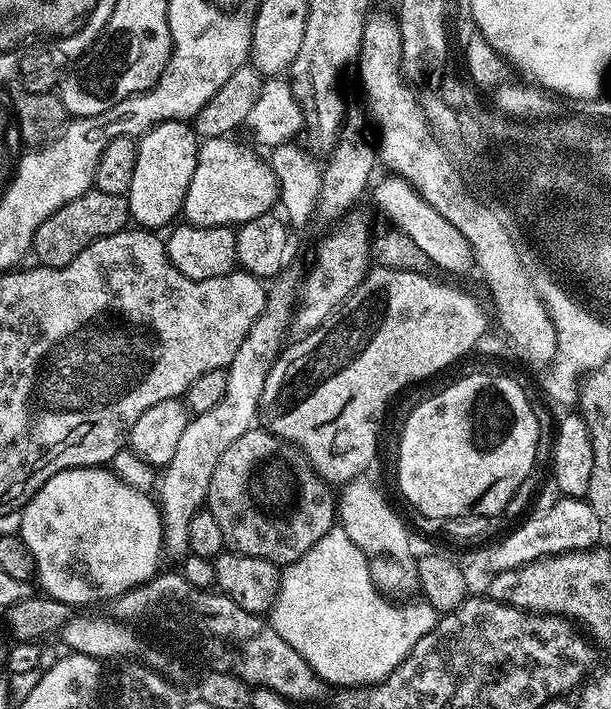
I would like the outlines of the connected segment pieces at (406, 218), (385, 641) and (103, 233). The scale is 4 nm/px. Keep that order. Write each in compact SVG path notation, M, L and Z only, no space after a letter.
M388 174L385 177L385 180L375 181L370 196L376 199L377 206L392 219L391 223L410 238L414 238L414 246L418 246L418 250L422 250L422 254L431 263L433 260L438 267L445 268L456 276L462 272L471 273L474 268L474 254L470 250L470 242L466 242L466 238L462 238L460 231L454 230L454 226L450 226L450 222L446 222L446 218L442 218L442 214L438 214L434 206L427 204L399 176Z
M333 526L327 534L322 538L318 538L318 542L314 542L314 546L310 550L306 550L306 554L302 554L302 558L298 558L292 564L287 565L280 577L278 598L276 599L276 605L272 607L270 613L271 626L274 630L278 630L278 634L282 634L282 638L286 638L286 642L290 642L290 646L294 646L294 650L298 650L298 654L302 654L302 658L320 675L325 685L341 684L344 688L352 688L355 684L373 686L380 683L381 680L385 680L407 658L410 650L414 650L418 638L430 634L430 630L438 619L438 613L426 602L419 602L420 604L391 604L387 600L389 597L381 591L378 584L372 581L372 572L368 569L368 564L370 564L369 557L365 556L364 552L347 537L346 530L340 526Z
M93 186L86 194L74 198L74 202L66 202L62 210L54 210L54 214L50 214L50 218L46 218L42 226L38 226L32 239L31 255L34 260L36 256L37 265L61 268L74 262L74 258L78 258L78 254L82 254L86 246L125 231L129 224L127 196L105 194Z

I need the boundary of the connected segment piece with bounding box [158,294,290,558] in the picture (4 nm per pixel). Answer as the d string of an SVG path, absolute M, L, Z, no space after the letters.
M275 294L269 295L268 301L264 303L264 309L262 314L256 319L254 326L250 328L250 334L246 334L246 338L242 342L242 346L238 346L238 354L234 354L234 358L229 362L226 369L228 377L226 378L226 394L222 394L222 398L218 402L218 406L214 406L211 410L206 410L206 414L195 414L189 419L186 430L182 430L182 438L178 438L178 446L174 449L174 458L170 458L168 464L163 465L162 472L164 477L161 475L158 480L158 500L162 507L162 517L164 519L164 542L167 551L173 552L177 558L183 557L188 552L188 539L190 538L190 518L194 518L196 512L201 511L205 507L208 499L208 491L210 490L210 478L214 478L214 466L218 466L218 458L222 458L222 454L226 454L226 450L230 450L230 446L234 442L238 442L238 438L242 438L242 434L246 434L254 427L257 423L258 417L260 416L260 399L262 398L262 390L266 386L266 378L268 372L272 368L272 365L276 363L278 357L280 357L282 347L285 345L286 339L284 340L285 332L290 326L290 300L284 296L275 296Z

